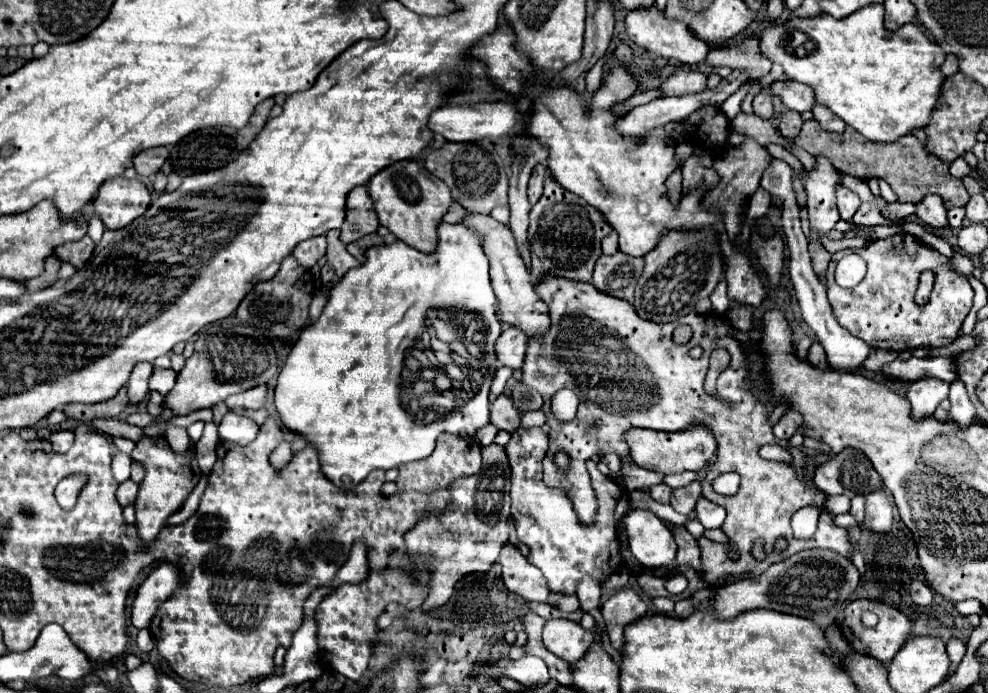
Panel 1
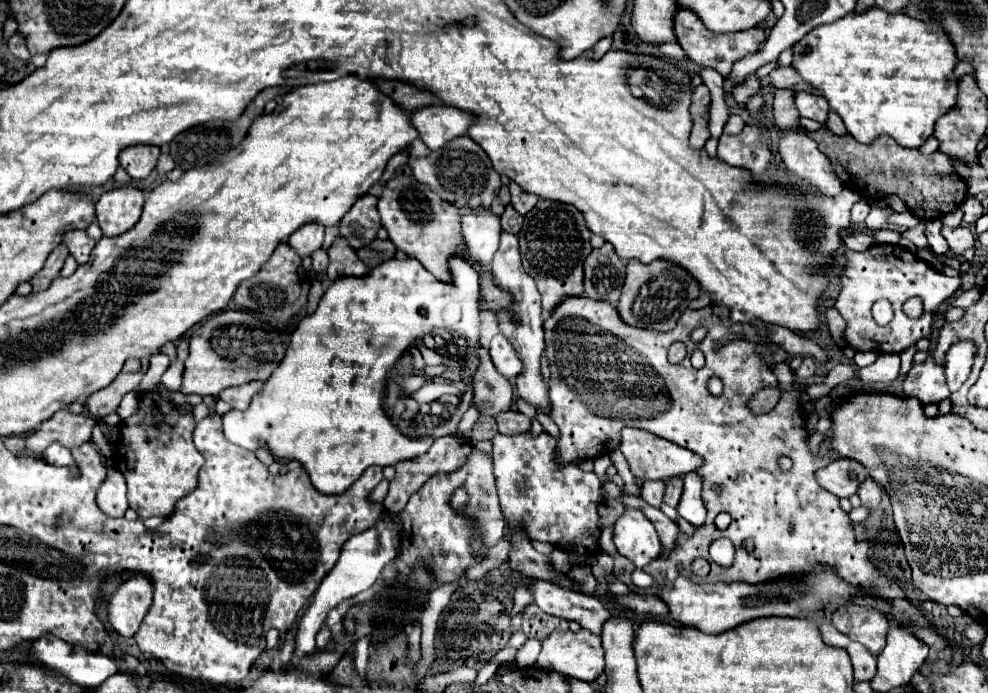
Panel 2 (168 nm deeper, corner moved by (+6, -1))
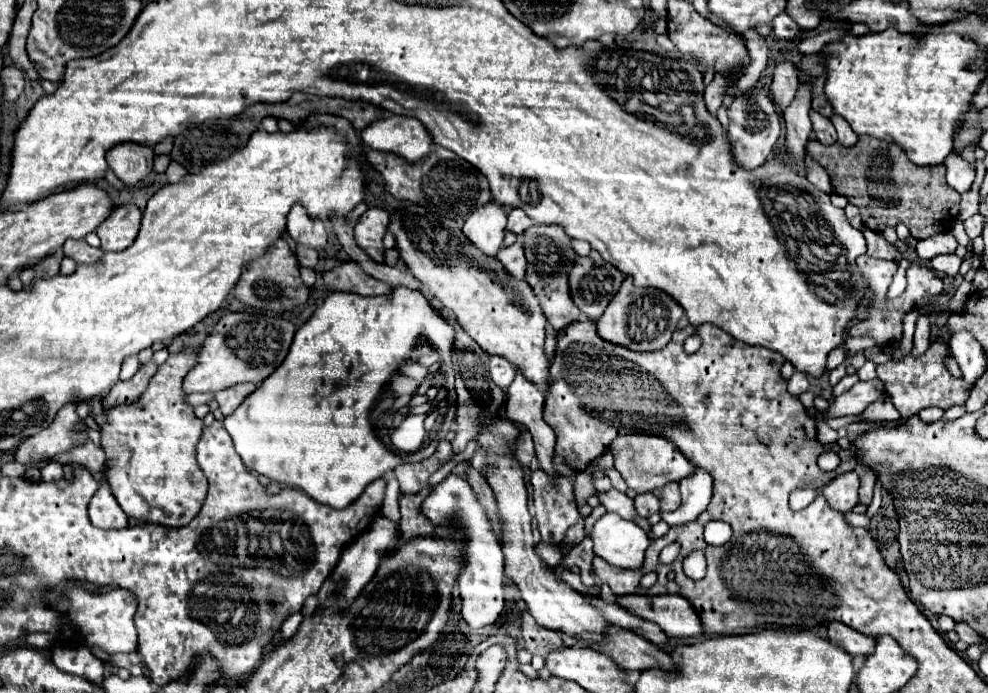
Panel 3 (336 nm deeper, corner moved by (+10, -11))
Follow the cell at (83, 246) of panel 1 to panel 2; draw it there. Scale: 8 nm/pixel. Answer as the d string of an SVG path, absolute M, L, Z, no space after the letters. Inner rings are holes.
M68 231L64 237L62 237L62 243L68 247L70 255L76 259L78 265L86 263L88 257L90 257L90 251L94 249L96 241L90 239L84 231Z

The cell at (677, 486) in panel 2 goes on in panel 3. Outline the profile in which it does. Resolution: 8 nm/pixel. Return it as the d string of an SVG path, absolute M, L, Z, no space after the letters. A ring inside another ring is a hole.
M668 483L660 493L660 511L674 511L680 507L678 483Z

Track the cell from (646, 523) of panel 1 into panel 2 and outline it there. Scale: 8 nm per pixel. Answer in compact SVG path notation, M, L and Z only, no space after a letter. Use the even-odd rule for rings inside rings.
M626 507L622 517L614 523L614 545L620 555L630 559L640 569L652 563L662 551L660 537L650 519L632 507Z

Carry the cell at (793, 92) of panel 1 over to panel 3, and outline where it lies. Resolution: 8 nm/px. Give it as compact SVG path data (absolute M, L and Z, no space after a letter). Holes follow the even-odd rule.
M810 111L810 119L812 119L812 125L814 125L814 131L818 135L818 141L822 145L832 145L836 141L836 129L834 125L830 123L828 117L822 117L820 113L816 111Z

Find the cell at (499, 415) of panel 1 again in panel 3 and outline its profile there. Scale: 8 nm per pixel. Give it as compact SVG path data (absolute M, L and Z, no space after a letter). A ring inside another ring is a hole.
M528 431L518 437L518 441L516 441L516 445L514 445L514 455L516 455L516 459L518 459L524 467L530 465L532 455L534 455L534 443L532 443L532 435L530 435Z

